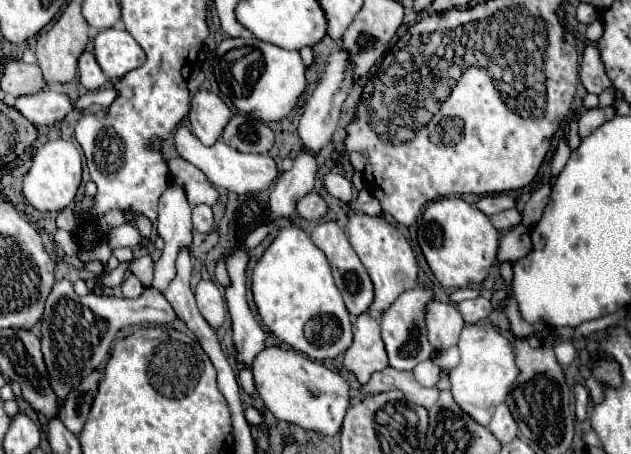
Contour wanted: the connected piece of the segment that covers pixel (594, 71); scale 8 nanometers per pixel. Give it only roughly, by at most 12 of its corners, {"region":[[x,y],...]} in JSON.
{"region":[[586,46],[580,80],[592,94],[612,88],[596,46]]}

